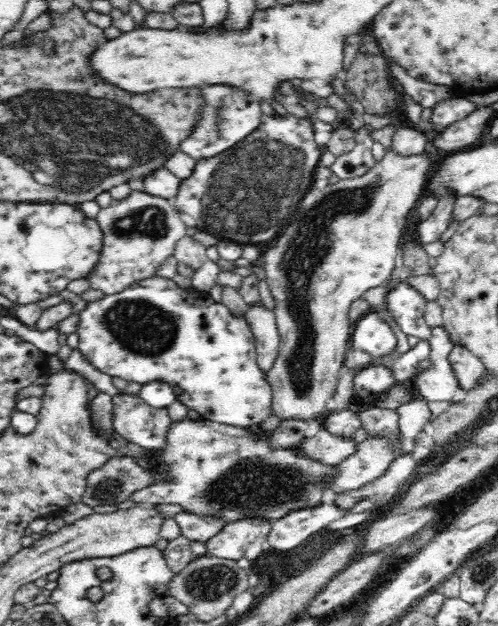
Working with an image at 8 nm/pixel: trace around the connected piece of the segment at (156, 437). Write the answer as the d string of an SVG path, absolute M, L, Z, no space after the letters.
M113 396L113 432L143 450L165 446L165 433L172 422L167 408L153 408L140 396Z

